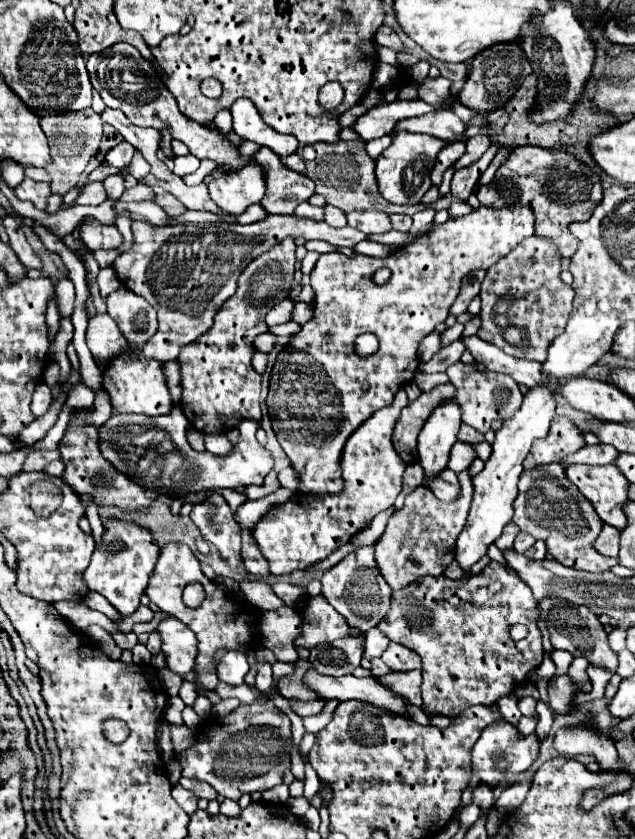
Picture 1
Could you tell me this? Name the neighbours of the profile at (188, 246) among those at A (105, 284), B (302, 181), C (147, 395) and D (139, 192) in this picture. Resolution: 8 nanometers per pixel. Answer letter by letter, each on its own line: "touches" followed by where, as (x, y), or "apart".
A: touches (117, 275)
B: touches (279, 214)
C: touches (150, 357)
D: apart

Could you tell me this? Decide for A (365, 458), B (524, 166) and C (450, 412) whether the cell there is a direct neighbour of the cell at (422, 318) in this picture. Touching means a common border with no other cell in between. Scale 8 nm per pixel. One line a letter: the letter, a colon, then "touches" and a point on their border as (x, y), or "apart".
A: touches (342, 449)
B: touches (516, 204)
C: apart

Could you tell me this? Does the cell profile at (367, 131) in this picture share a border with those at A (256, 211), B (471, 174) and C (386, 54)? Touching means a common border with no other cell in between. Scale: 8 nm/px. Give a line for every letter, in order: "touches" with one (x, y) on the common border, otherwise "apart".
A: apart
B: apart
C: apart

